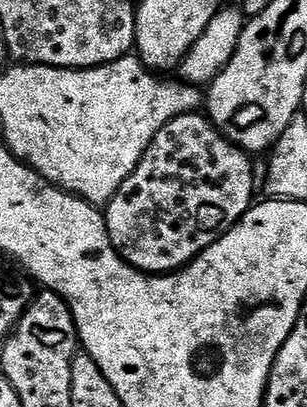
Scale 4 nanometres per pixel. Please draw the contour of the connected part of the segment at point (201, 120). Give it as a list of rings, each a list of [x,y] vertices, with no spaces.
[[[192,113],[169,121],[169,125],[153,137],[125,185],[121,185],[111,202],[106,204],[107,228],[115,252],[129,265],[153,275],[166,275],[186,267],[252,207],[255,171],[251,168],[251,159],[248,152],[229,142],[206,114]]]

